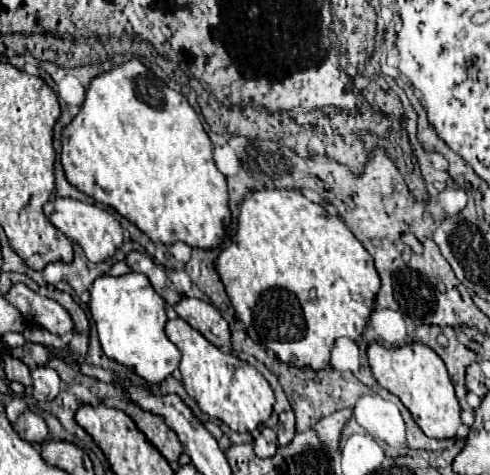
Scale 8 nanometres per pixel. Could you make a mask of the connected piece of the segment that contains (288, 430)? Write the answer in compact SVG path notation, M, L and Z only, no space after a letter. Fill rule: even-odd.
M283 412L279 416L279 424L277 424L277 432L279 432L279 446L287 446L293 436L295 436L295 416L293 412Z

